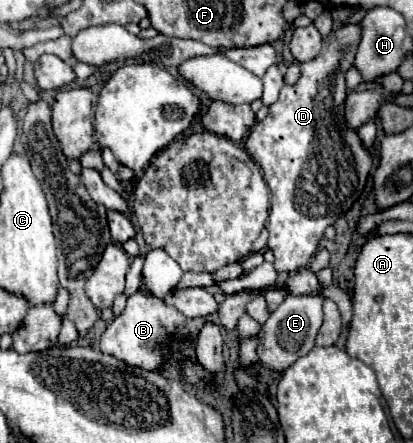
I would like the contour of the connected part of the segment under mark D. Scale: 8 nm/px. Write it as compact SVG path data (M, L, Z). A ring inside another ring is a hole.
M342 26L332 30L322 44L322 52L310 60L300 64L302 76L296 86L284 86L280 98L270 106L268 116L254 124L248 140L246 150L248 154L260 164L264 180L272 190L272 206L270 206L270 220L268 220L268 248L274 252L274 266L278 272L296 272L306 268L314 254L318 252L318 244L324 238L324 230L342 218L352 204L358 200L366 188L366 180L372 170L372 154L364 148L358 132L348 128L344 118L344 98L346 98L346 82L344 74L354 64L356 46L360 40L358 26Z

